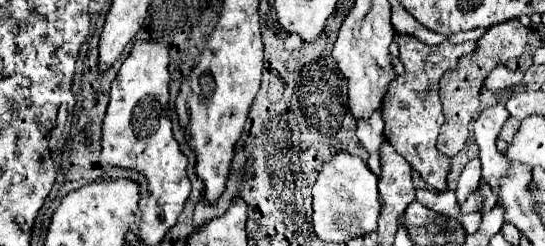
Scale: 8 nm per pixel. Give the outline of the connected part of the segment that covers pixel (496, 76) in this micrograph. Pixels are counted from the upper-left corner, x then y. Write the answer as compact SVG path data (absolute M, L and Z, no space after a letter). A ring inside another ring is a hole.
M499 65L485 79L485 87L491 91L503 91L503 89L511 89L511 87L519 85L521 79L523 79L521 71L511 71L511 69Z

